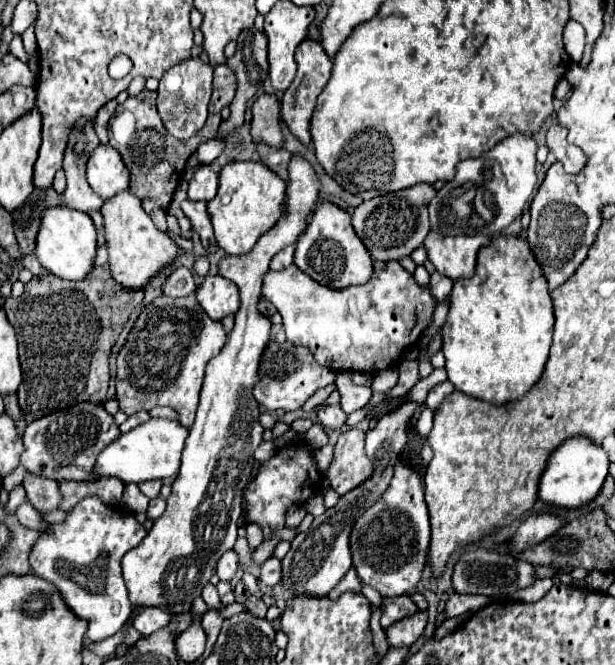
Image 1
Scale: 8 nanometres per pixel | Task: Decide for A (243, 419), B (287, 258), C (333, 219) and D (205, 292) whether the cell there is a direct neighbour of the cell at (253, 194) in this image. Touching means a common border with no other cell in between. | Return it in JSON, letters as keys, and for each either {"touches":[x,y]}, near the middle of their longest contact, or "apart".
{"A":{"touches":[267,231]},"B":"apart","C":"apart","D":"apart"}

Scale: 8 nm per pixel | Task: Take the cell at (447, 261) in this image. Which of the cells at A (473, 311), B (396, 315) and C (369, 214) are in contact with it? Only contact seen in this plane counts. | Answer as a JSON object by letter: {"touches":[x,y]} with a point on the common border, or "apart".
{"A":{"touches":[476,262]},"B":"apart","C":{"touches":[425,237]}}

